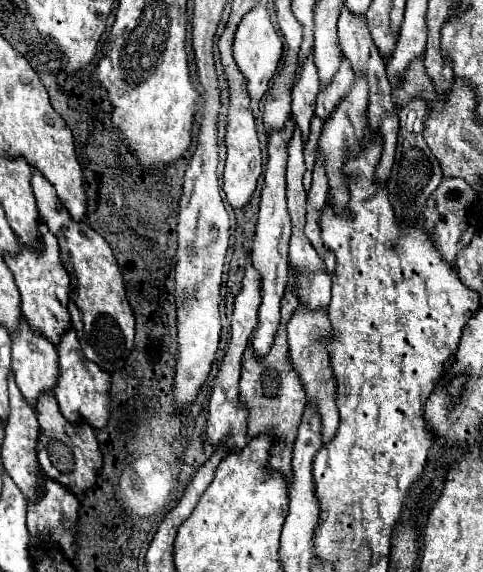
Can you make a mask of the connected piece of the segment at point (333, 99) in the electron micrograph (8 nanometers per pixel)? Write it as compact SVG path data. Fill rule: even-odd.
M343 58L341 62L341 68L337 72L337 76L331 80L331 84L323 90L319 90L317 94L317 116L321 120L329 120L333 110L337 108L337 104L349 94L349 88L353 86L353 80L355 80L355 74L349 66L349 62Z

